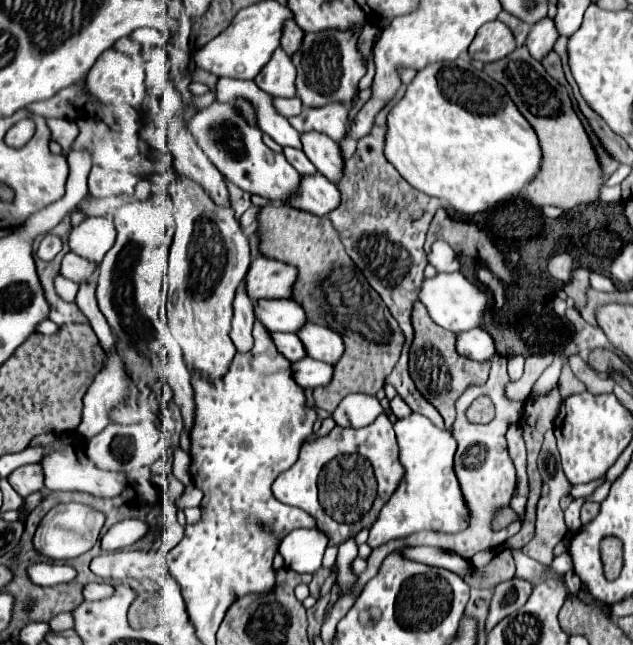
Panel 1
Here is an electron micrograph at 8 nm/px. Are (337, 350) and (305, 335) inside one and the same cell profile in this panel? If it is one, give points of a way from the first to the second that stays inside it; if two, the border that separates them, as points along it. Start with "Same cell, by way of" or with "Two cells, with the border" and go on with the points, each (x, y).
Same cell, by way of (324, 335)

